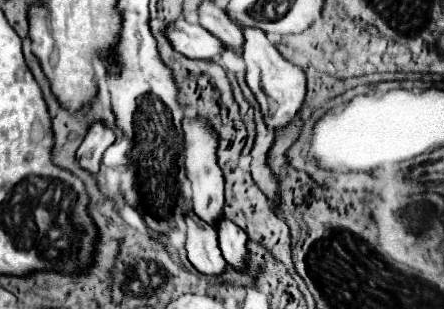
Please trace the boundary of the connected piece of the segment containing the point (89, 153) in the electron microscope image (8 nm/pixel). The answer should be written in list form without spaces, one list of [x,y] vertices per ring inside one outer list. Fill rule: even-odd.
[[[91,123],[87,129],[87,135],[85,135],[85,141],[81,143],[81,147],[77,151],[79,165],[91,173],[97,173],[103,153],[113,141],[115,141],[115,133],[107,125]]]

